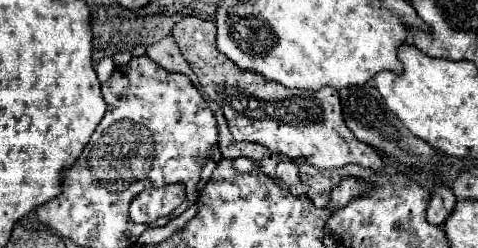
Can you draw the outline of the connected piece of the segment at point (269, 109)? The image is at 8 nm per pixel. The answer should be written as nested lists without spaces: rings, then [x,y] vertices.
[[[201,17],[181,19],[173,27],[171,37],[175,39],[185,61],[191,65],[193,73],[199,77],[203,97],[223,107],[229,129],[237,141],[265,145],[269,151],[279,153],[291,161],[303,157],[319,171],[357,163],[381,173],[385,163],[379,153],[373,147],[361,143],[345,125],[337,89],[289,89],[277,81],[265,79],[259,73],[239,69],[217,49],[215,23]]]

